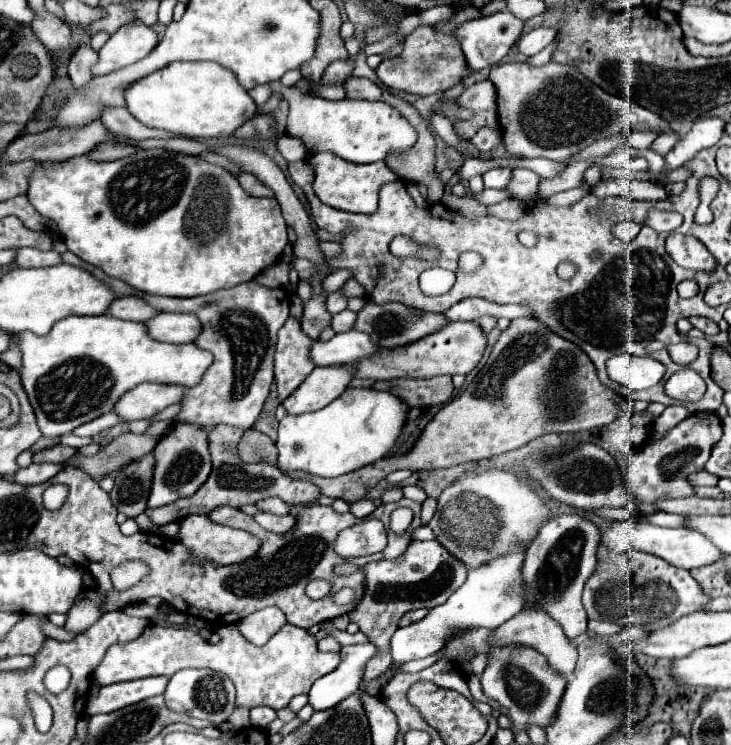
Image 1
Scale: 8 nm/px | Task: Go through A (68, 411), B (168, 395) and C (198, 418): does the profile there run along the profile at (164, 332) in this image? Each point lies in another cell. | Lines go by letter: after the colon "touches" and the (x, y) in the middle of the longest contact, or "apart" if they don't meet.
A: touches (164, 341)
B: apart
C: touches (187, 313)

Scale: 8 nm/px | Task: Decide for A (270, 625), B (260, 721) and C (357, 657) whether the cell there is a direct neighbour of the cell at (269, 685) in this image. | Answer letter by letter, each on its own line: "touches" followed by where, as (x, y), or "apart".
A: touches (251, 641)
B: touches (264, 705)
C: touches (326, 673)

